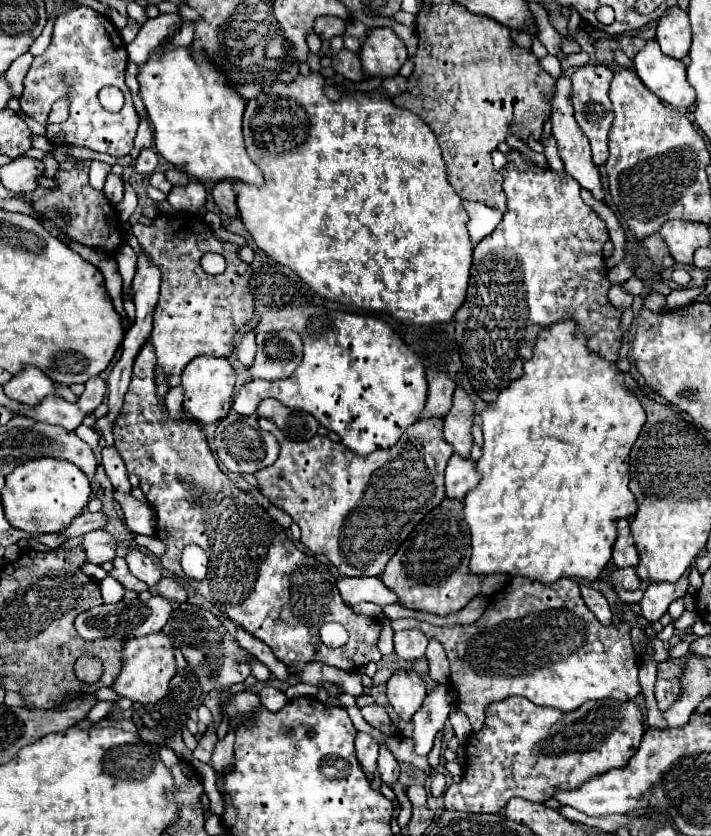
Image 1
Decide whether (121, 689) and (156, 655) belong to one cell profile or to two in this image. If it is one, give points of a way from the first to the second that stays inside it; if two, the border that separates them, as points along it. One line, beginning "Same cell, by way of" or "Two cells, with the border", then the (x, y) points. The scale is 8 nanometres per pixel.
Same cell, by way of (128, 676)

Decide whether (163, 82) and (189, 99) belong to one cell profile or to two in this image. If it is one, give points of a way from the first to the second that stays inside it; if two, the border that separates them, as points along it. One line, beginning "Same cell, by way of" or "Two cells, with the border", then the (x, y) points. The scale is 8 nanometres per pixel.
Same cell, by way of (177, 79)

